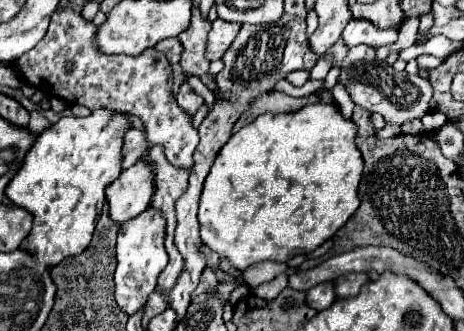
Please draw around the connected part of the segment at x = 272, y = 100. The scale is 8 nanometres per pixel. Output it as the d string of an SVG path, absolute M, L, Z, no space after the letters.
M267 92L263 96L259 96L255 100L255 104L251 106L249 112L245 112L233 126L233 132L237 132L239 128L247 126L249 122L253 122L253 118L257 118L259 114L265 114L265 112L297 112L309 104L317 104L321 102L321 96L317 94L309 94L309 96L303 96L303 98L293 98L293 96L287 96L283 92Z

